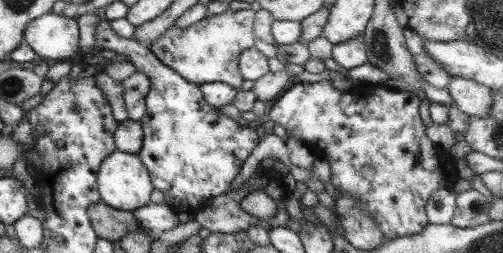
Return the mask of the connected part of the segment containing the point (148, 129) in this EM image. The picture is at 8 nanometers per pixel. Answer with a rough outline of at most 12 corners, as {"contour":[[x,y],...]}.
{"contour":[[97,21],[150,80],[137,156],[176,213],[229,191],[259,142]]}

